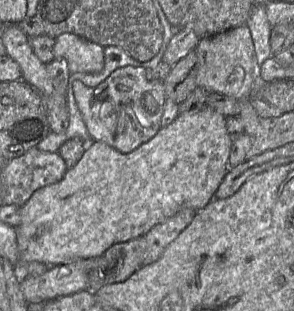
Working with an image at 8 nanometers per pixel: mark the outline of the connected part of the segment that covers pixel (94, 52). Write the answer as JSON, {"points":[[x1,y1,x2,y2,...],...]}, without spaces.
{"points":[[73,33,56,37,53,53,66,61,70,73,99,73,105,65,104,47]]}

